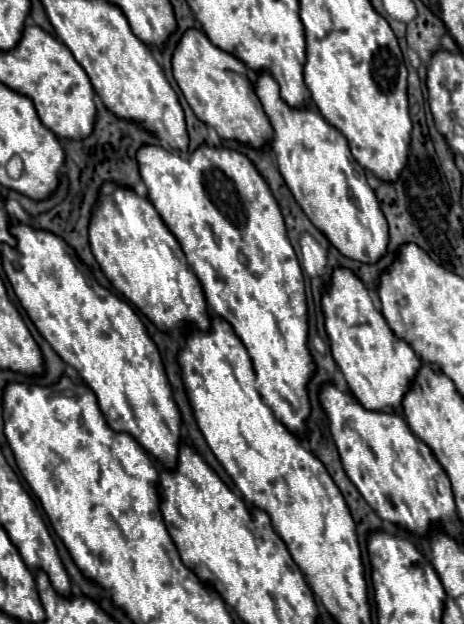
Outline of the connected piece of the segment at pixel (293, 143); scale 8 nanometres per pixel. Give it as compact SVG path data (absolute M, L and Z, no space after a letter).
M268 73L258 75L256 93L258 93L258 99L272 123L272 129L274 129L272 151L276 153L280 173L282 173L288 189L292 191L294 199L298 201L302 211L312 221L312 225L318 231L322 231L326 235L326 239L344 257L360 261L360 263L368 263L368 265L380 261L386 255L386 247L388 247L388 223L386 223L386 217L380 209L380 203L378 203L372 187L368 185L366 171L356 163L356 159L350 153L346 137L336 127L326 123L316 109L312 109L312 107L294 109L294 107L286 105L278 93L278 83Z

